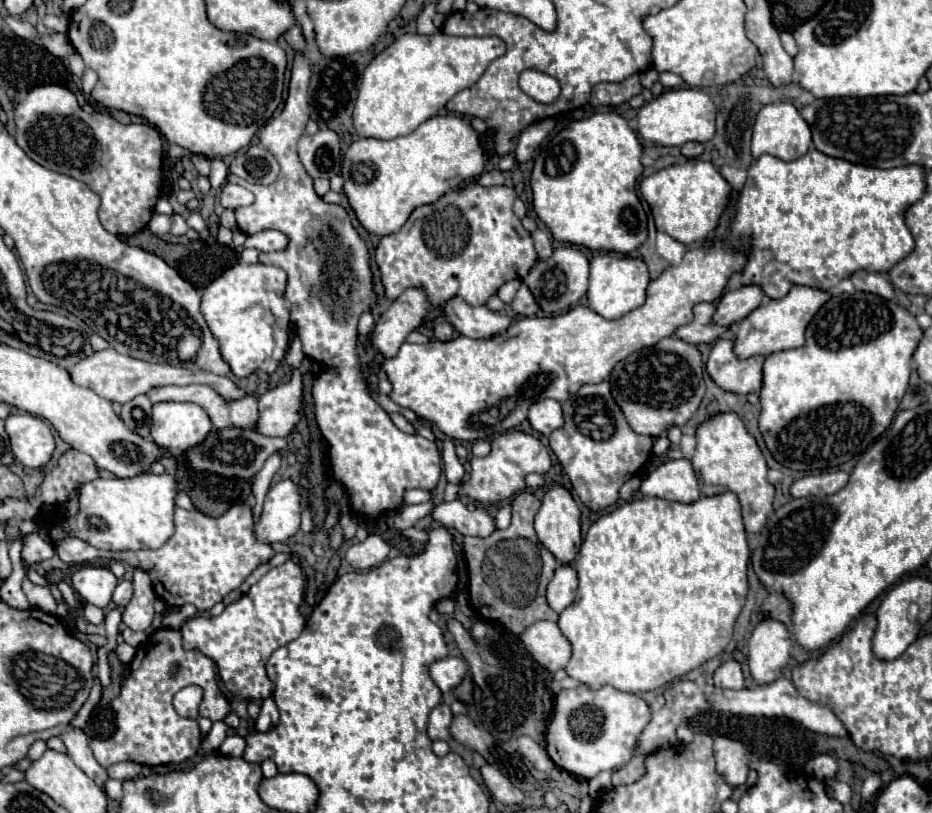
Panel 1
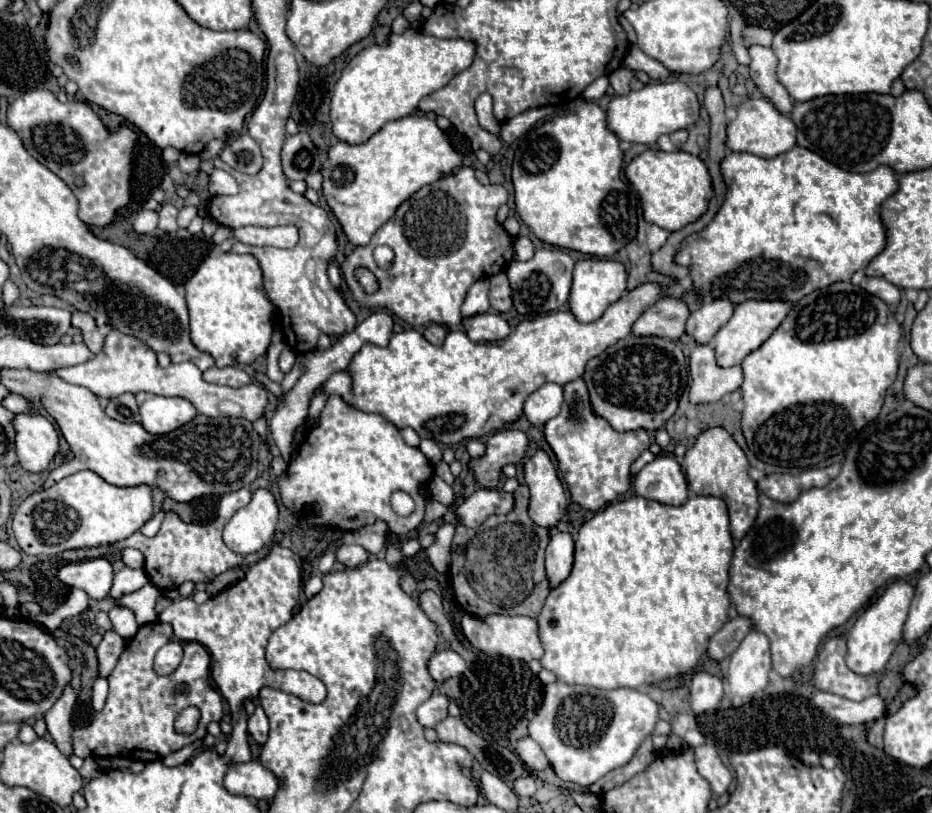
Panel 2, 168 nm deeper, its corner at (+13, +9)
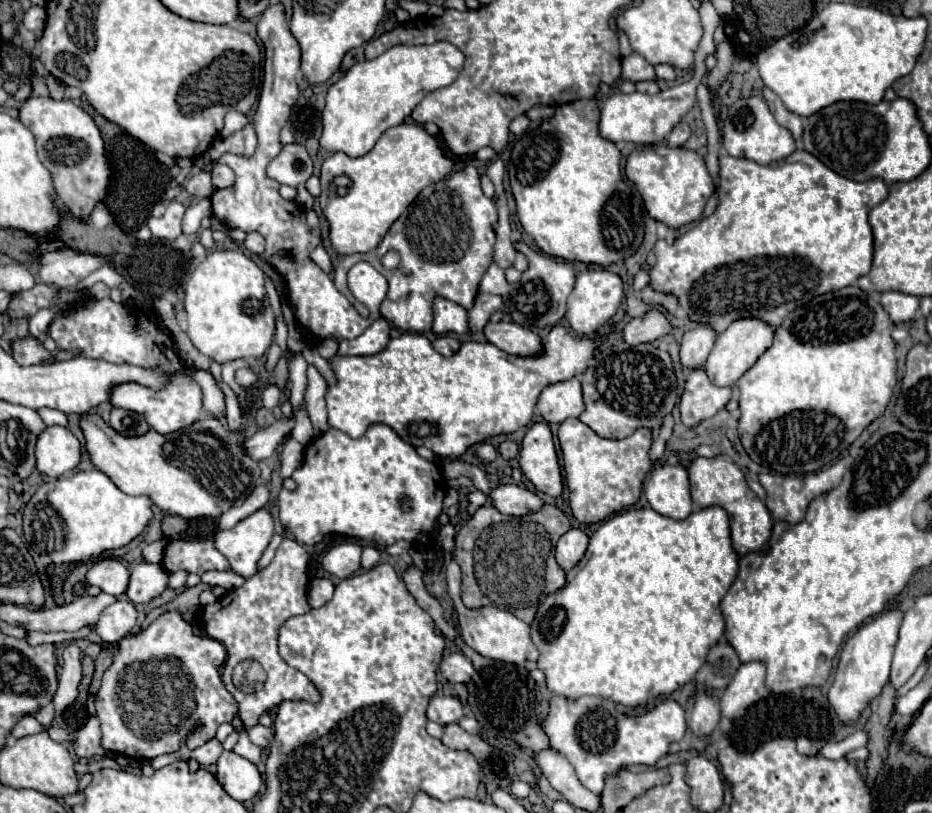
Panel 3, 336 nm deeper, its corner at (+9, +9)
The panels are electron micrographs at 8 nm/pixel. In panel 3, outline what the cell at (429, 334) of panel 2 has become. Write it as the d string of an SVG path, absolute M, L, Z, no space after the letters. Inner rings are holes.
M437 336L433 340L433 348L443 356L453 356L461 348L461 344L453 336Z

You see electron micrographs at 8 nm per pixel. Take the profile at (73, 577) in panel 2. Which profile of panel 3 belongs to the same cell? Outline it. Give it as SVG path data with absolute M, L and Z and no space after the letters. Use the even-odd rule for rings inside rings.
M113 558L99 560L87 572L87 582L93 586L99 586L103 592L119 598L127 592L129 570L119 560L113 560Z

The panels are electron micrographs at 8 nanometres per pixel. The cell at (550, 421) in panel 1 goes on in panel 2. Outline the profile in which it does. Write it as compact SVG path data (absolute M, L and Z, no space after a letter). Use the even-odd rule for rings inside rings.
M543 384L525 400L523 414L531 424L541 426L547 420L551 420L553 416L557 416L561 402L563 402L563 386Z

